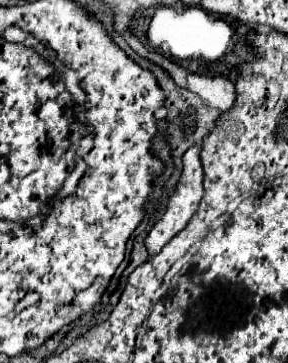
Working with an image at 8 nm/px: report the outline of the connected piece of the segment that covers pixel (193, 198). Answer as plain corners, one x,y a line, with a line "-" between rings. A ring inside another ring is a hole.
201,144
191,146
183,156
183,176
179,180
177,192
171,196
163,218
153,226
145,238
149,254
157,254
177,232
181,232
191,216
197,212
205,192
203,192
203,164
201,164

